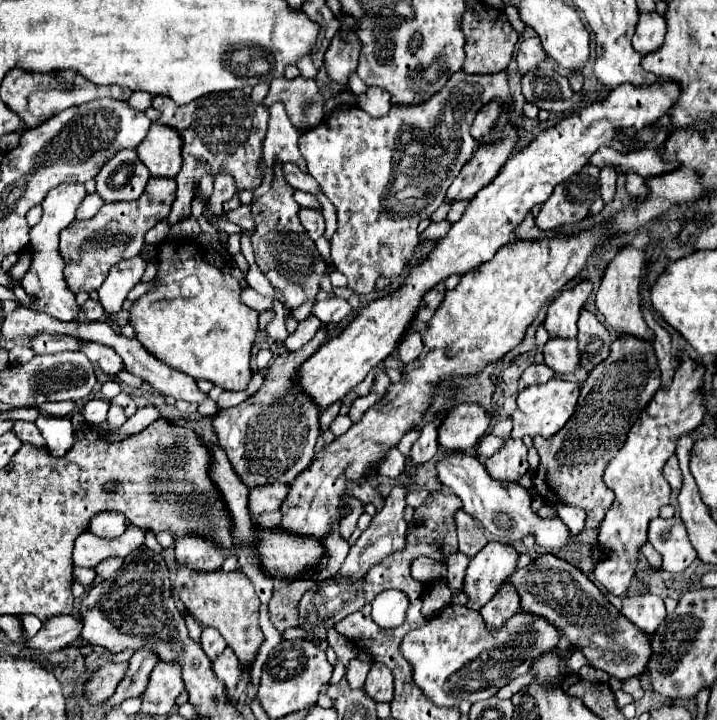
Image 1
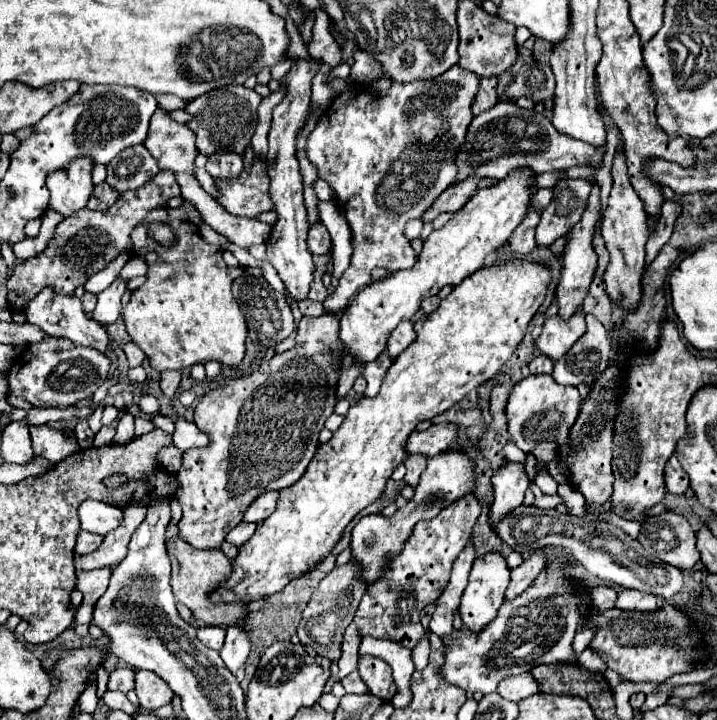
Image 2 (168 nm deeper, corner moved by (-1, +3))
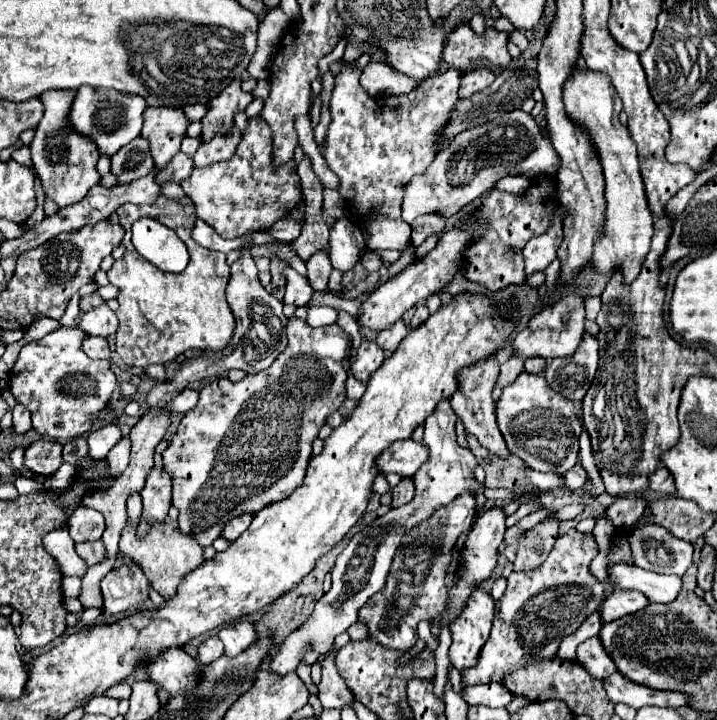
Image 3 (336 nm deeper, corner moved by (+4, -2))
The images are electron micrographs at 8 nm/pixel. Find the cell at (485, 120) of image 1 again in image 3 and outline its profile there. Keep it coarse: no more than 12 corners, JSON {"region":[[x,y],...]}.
{"region":[[473,69],[461,77],[459,97],[467,99],[493,81],[491,69]]}

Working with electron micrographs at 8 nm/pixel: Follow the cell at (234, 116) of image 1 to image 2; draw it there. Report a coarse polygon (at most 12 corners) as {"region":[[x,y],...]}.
{"region":[[240,84],[190,100],[198,152],[244,156],[262,96]]}

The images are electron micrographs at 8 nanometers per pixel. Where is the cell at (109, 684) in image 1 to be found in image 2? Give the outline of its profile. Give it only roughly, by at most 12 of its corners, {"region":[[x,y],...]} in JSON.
{"region":[[114,668],[108,690],[134,690],[134,670]]}

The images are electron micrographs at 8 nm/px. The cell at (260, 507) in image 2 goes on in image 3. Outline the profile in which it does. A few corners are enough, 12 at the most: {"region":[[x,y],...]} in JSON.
{"region":[[253,515],[229,521],[221,537],[235,541],[251,523]]}

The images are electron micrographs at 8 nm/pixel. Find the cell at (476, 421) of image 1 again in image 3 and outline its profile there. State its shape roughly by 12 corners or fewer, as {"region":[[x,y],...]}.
{"region":[[413,439],[395,441],[377,457],[381,475],[413,477],[427,449]]}

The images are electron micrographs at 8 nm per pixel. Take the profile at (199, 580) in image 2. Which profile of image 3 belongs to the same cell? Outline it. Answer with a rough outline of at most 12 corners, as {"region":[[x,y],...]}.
{"region":[[139,521],[121,531],[119,549],[145,569],[151,587],[173,597],[197,569],[203,549],[171,523]]}

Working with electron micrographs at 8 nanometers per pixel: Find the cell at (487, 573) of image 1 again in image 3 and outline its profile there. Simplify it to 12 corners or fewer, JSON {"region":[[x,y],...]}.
{"region":[[477,589],[451,623],[449,661],[477,663],[495,617],[495,601]]}

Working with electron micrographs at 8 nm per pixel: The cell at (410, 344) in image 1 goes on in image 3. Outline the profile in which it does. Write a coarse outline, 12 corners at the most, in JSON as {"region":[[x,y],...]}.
{"region":[[403,321],[375,335],[375,343],[391,355],[409,333]]}

